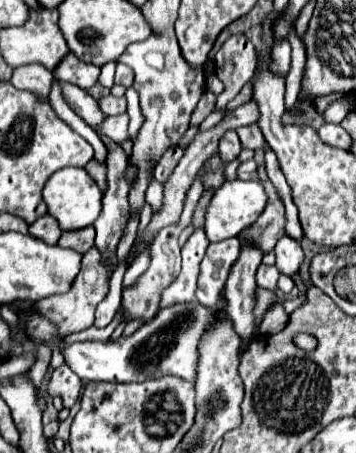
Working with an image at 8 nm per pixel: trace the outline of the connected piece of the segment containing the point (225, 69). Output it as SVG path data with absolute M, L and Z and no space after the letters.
M231 35L215 55L215 75L225 85L225 91L217 97L215 109L223 109L233 97L237 97L243 85L255 75L255 69L255 45L245 35Z

